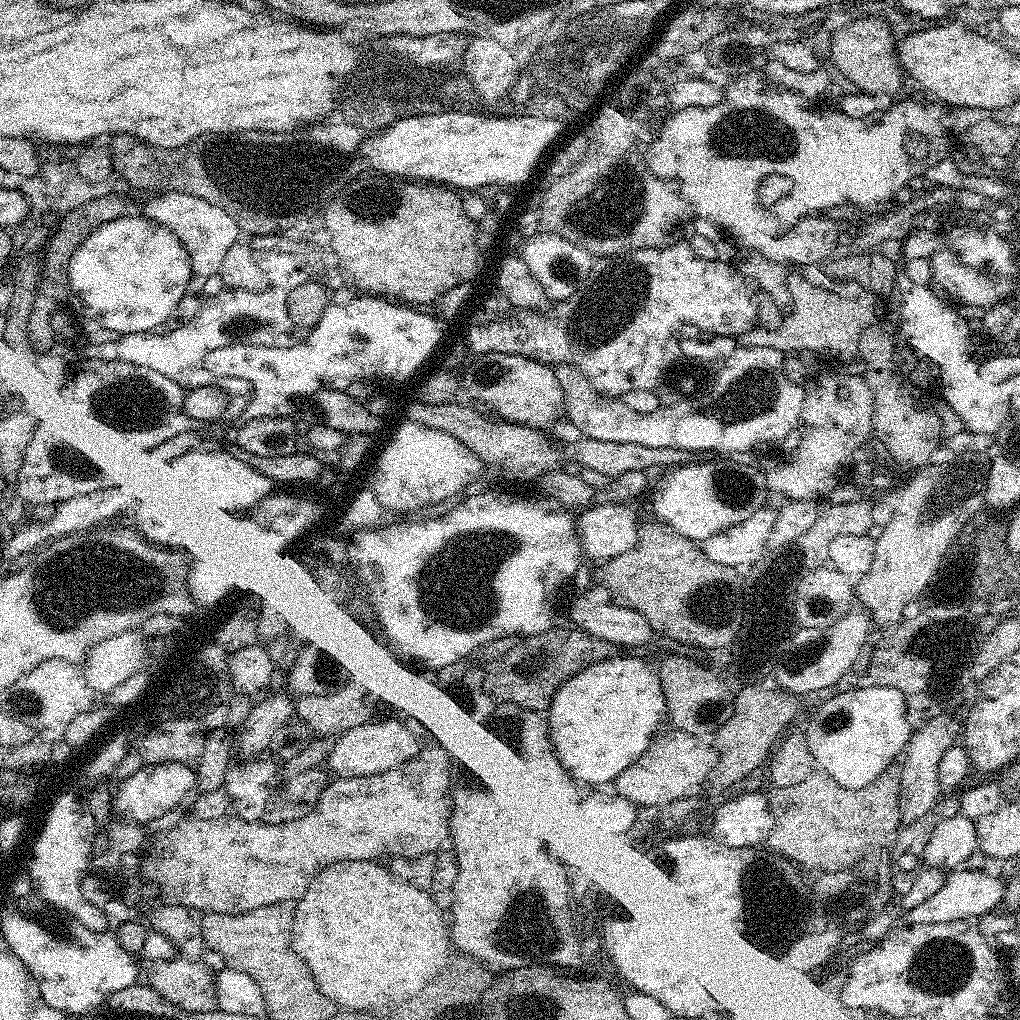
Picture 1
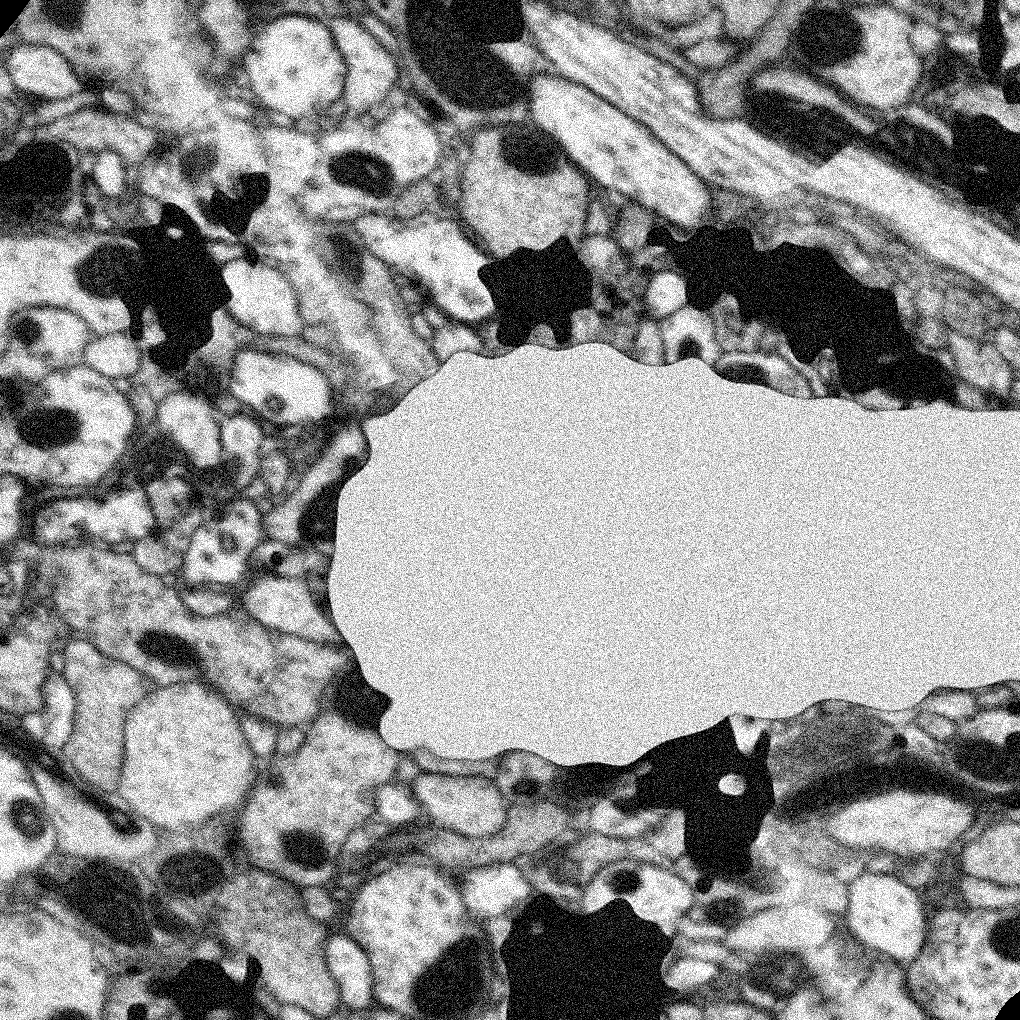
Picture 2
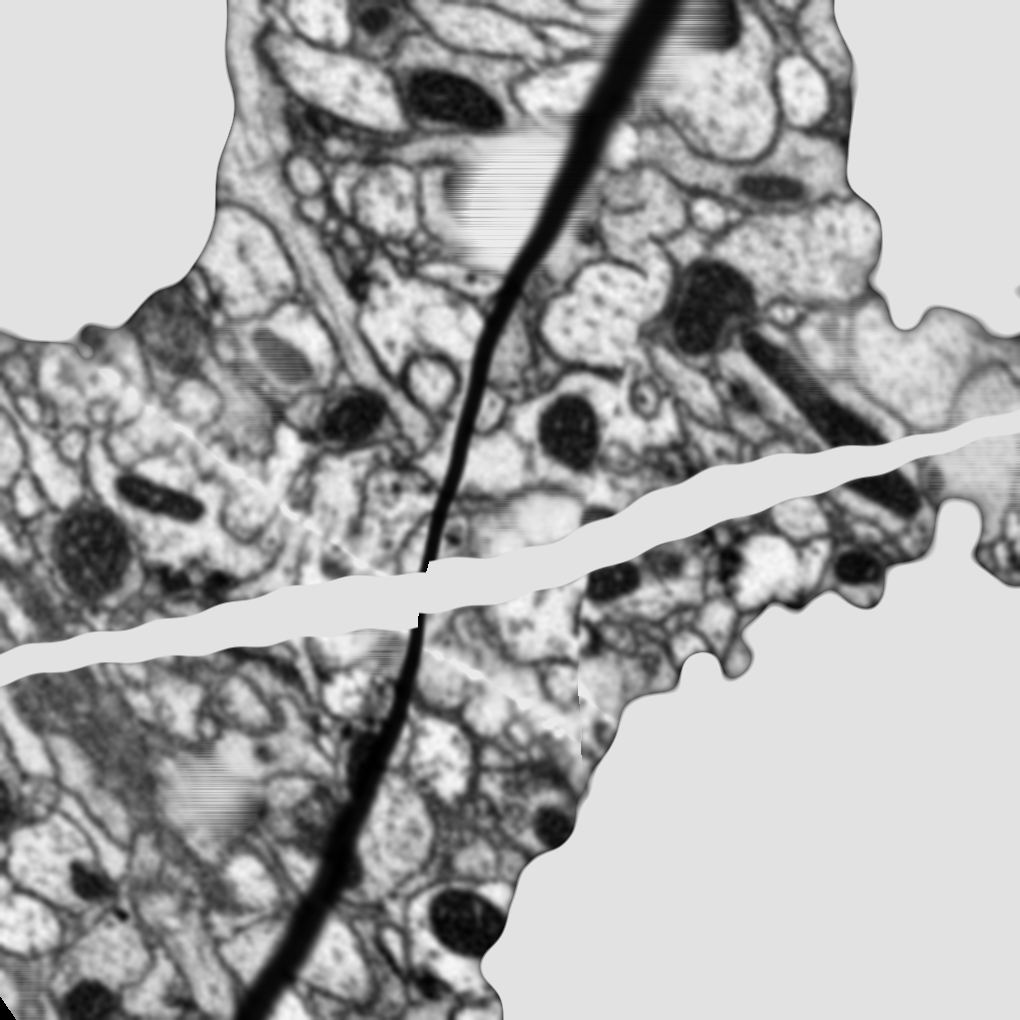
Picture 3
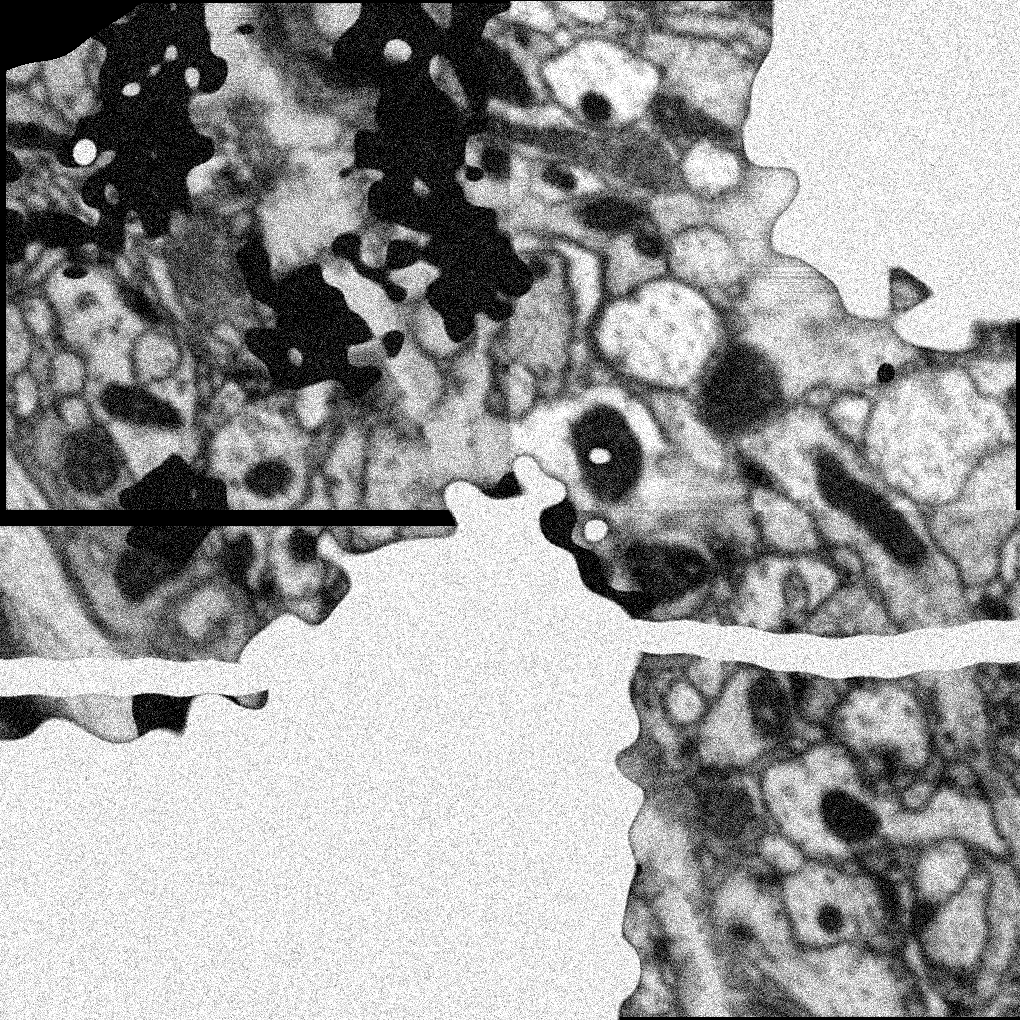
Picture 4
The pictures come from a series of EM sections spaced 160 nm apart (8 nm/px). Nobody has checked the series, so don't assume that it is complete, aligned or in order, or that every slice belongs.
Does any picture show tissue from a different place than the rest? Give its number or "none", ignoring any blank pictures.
none

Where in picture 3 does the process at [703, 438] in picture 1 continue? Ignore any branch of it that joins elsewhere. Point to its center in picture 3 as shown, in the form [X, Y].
[292, 350]

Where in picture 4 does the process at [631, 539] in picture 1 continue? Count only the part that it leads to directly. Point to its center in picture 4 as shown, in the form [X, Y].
[515, 388]

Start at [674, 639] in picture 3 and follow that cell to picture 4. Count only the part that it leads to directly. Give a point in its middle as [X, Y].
[685, 704]

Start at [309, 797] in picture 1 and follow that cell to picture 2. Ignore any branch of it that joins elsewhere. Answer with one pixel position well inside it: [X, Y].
[212, 603]

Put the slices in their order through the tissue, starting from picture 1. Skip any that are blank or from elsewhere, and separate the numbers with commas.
1, 2, 4, 3

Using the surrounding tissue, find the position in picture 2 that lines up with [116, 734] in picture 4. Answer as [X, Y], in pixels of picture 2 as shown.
[745, 162]

